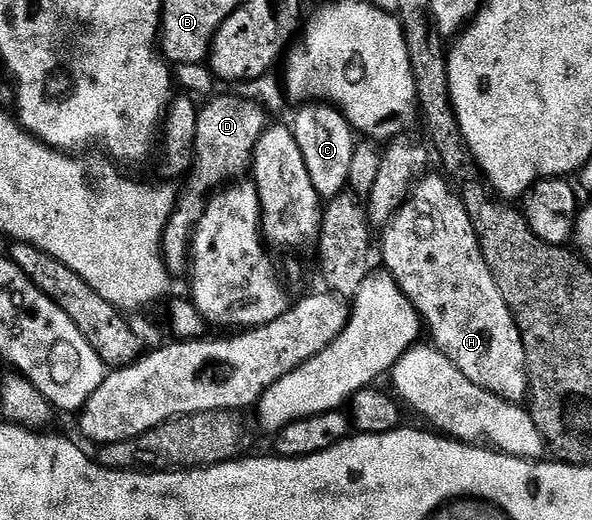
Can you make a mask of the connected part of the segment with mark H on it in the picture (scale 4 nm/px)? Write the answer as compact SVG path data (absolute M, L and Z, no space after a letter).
M428 174L421 177L406 199L405 203L395 213L393 219L389 221L380 236L380 244L382 240L382 250L380 246L380 258L384 260L383 267L397 282L401 288L401 292L412 302L414 309L423 320L423 325L427 330L429 339L433 347L438 349L464 376L468 378L468 382L476 382L476 386L480 386L480 390L488 390L492 394L496 394L500 398L504 398L513 404L522 404L524 398L530 394L530 375L528 374L528 366L526 365L526 355L524 354L524 342L520 330L516 326L516 322L512 318L512 310L508 310L508 302L504 302L504 294L500 294L500 286L496 286L496 278L492 278L492 270L488 270L488 262L484 262L484 254L480 250L480 242L478 236L474 233L474 223L472 218L464 207L459 193L451 186L451 183L443 176L433 176Z

